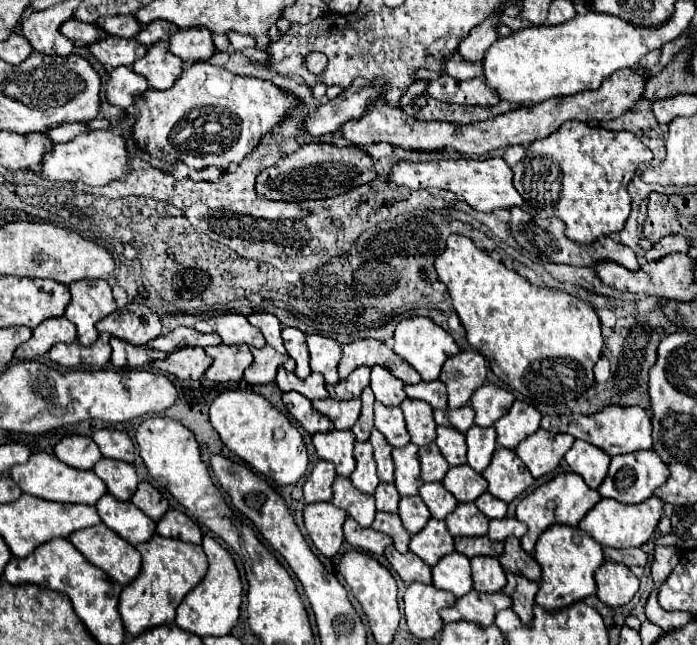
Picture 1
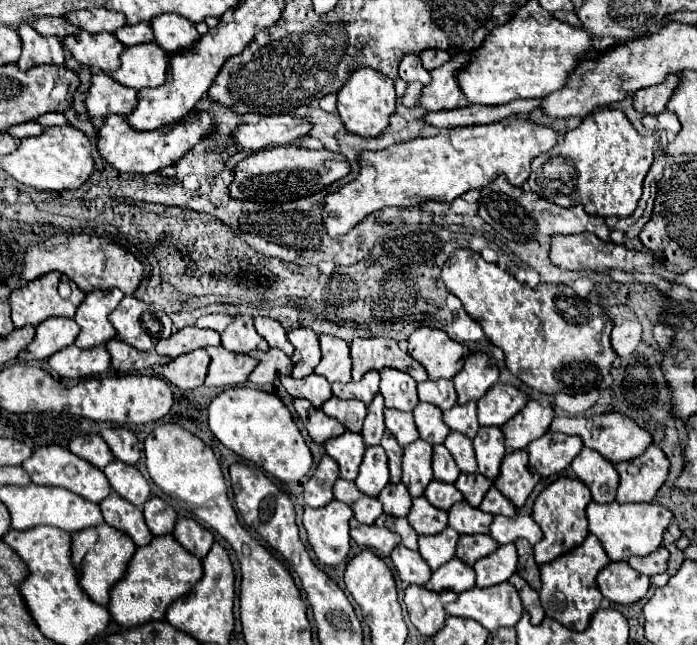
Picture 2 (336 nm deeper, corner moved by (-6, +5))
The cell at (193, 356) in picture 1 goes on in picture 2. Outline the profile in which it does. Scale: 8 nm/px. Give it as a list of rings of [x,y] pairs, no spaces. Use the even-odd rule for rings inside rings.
[[[193,350],[179,358],[173,358],[165,366],[153,366],[155,376],[173,382],[181,390],[193,390],[205,382],[209,368],[209,354],[205,350]]]

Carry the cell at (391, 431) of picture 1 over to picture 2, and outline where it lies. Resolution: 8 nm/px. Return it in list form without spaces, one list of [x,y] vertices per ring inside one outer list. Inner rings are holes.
[[[385,408],[385,426],[397,438],[397,442],[401,446],[407,446],[407,444],[411,444],[411,442],[415,442],[419,438],[411,412]]]

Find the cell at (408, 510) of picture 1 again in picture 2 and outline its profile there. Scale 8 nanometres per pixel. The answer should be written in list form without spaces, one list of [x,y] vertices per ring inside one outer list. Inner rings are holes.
[[[419,496],[413,498],[413,506],[409,510],[407,520],[417,534],[437,534],[447,526],[447,512],[429,504],[425,496]]]

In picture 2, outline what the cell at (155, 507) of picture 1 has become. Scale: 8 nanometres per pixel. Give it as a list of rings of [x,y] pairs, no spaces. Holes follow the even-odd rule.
[[[153,496],[145,502],[143,506],[143,514],[145,514],[145,522],[149,526],[149,530],[153,532],[153,536],[161,536],[161,534],[169,534],[173,532],[173,526],[175,526],[175,510],[163,502],[161,498]]]

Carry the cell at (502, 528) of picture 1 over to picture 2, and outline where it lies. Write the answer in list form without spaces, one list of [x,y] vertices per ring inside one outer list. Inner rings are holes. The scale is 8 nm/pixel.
[[[517,514],[513,518],[505,516],[495,516],[491,524],[491,538],[497,544],[509,544],[515,542],[517,538],[525,538],[529,544],[537,544],[541,540],[541,528],[531,516]]]

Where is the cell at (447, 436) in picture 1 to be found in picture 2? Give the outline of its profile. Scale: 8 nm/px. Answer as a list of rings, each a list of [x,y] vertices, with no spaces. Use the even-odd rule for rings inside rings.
[[[449,432],[449,436],[445,438],[445,446],[449,448],[449,452],[455,458],[461,472],[467,472],[467,474],[477,472],[475,452],[473,452],[471,440],[467,436],[463,436],[459,432]]]

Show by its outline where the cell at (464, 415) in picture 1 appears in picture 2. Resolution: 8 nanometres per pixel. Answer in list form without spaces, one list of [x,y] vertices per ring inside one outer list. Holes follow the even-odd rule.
[[[455,404],[451,410],[443,412],[443,420],[445,424],[455,430],[465,434],[467,438],[475,438],[477,430],[479,430],[479,422],[477,422],[477,404]]]

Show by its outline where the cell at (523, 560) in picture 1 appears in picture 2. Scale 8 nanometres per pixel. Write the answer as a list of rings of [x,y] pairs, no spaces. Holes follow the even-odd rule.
[[[517,540],[515,542],[517,552],[519,552],[519,564],[517,564],[517,574],[527,580],[527,584],[531,584],[535,590],[541,588],[541,572],[539,566],[533,558],[533,546],[527,540]]]

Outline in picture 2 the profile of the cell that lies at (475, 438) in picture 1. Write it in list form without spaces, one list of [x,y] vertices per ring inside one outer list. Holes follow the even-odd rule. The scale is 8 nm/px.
[[[481,426],[477,436],[473,438],[479,474],[487,476],[489,480],[495,480],[499,474],[499,466],[501,466],[501,460],[505,456],[503,442],[505,442],[503,432],[497,426]]]

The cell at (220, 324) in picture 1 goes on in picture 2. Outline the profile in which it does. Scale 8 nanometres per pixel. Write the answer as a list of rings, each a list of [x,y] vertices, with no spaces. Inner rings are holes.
[[[209,314],[197,320],[199,328],[211,328],[221,334],[223,348],[231,352],[251,352],[251,350],[267,350],[269,344],[255,330],[251,316],[225,316],[225,314]]]

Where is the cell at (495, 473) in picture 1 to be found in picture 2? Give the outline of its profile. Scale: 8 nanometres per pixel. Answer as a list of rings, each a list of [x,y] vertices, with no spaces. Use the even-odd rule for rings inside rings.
[[[515,450],[505,454],[501,472],[495,478],[495,488],[507,496],[517,508],[523,506],[533,486],[541,480],[541,476],[529,466],[529,456],[525,450]]]

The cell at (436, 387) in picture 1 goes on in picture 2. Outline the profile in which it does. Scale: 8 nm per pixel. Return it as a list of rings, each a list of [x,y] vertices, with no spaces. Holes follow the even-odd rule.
[[[427,380],[417,384],[417,390],[421,402],[431,402],[441,410],[449,410],[457,404],[457,392],[451,380],[437,380],[437,382]]]

